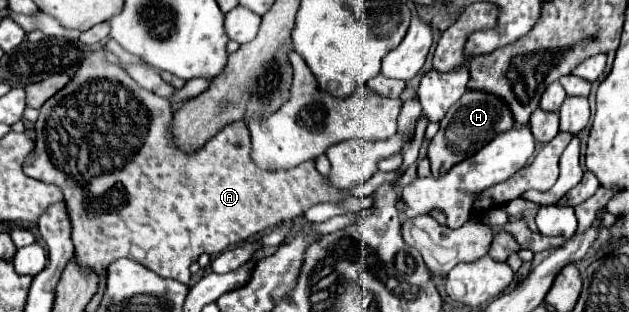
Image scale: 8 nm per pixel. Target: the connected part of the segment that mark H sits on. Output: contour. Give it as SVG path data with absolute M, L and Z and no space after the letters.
M467 90L455 106L447 112L447 116L441 122L439 132L429 142L427 158L431 160L431 172L435 176L445 174L451 166L461 162L461 158L467 158L469 154L475 154L481 146L491 142L495 136L499 136L505 130L511 130L515 126L513 114L507 106L507 102L495 94L481 92L481 90Z

